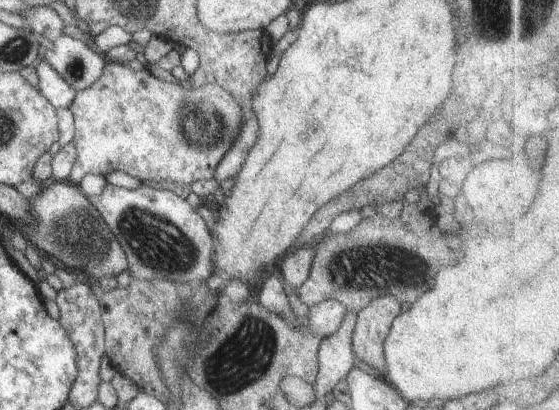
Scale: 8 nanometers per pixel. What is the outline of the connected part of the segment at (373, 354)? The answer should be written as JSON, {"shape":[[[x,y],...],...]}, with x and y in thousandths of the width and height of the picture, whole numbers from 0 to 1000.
{"shape":[[[676,722],[640,761],[637,798],[630,815],[635,868],[653,888],[691,907],[687,834],[701,798],[703,778],[717,766],[717,737],[699,722]]]}

